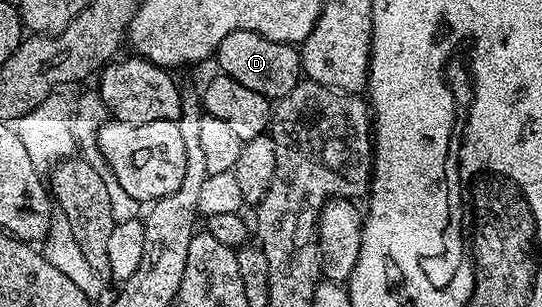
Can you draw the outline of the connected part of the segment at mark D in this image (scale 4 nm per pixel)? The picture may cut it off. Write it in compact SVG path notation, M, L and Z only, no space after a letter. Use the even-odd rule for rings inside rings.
M236 30L219 44L215 55L220 73L231 76L231 80L239 80L239 84L259 92L259 96L276 100L287 96L291 88L302 81L301 56L296 45L288 42L267 40L267 36L259 36L255 32Z

